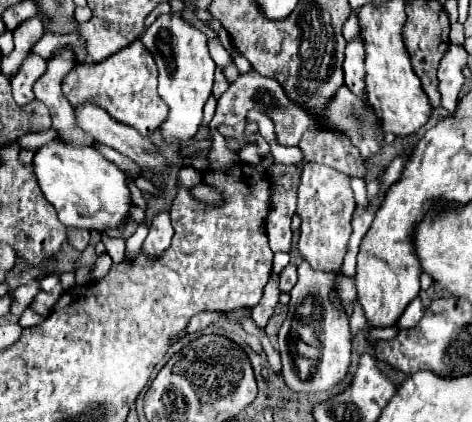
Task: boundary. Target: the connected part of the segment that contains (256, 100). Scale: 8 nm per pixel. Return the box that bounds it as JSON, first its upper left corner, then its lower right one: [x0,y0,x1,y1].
[213,72,317,146]

